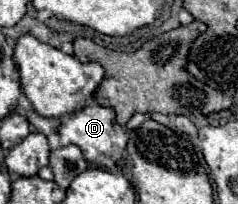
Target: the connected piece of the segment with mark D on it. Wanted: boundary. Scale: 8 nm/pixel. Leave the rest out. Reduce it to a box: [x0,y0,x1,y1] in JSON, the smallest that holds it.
[58,106,126,168]

